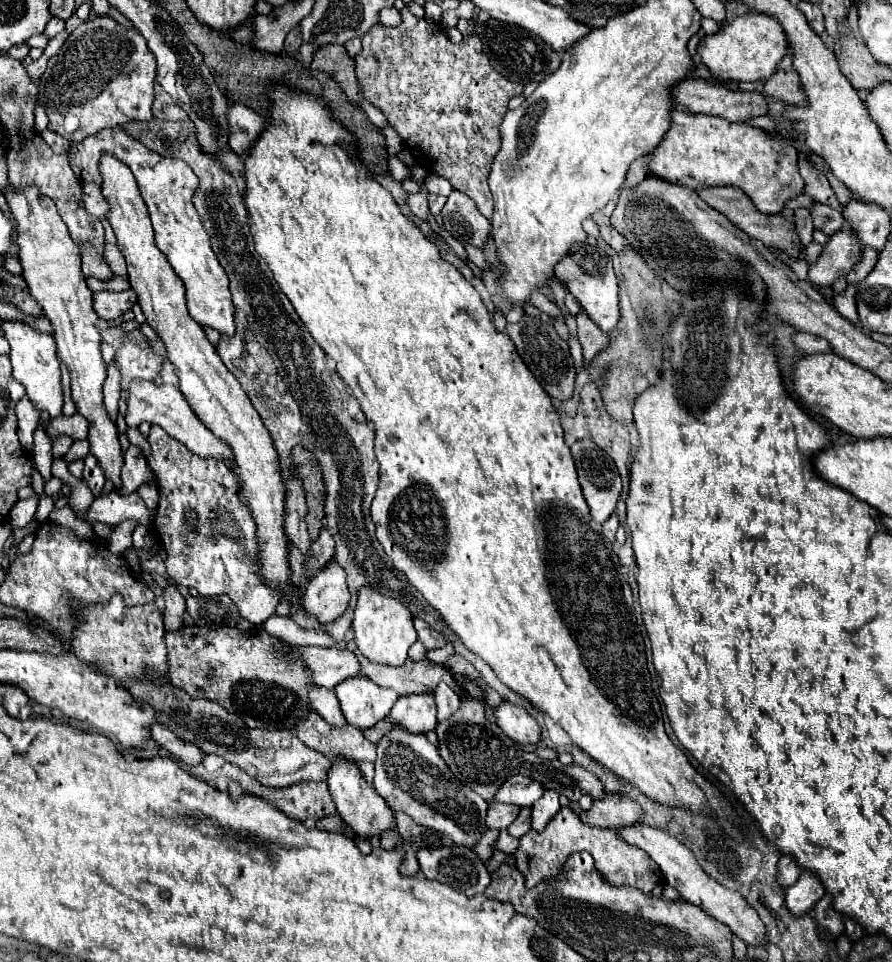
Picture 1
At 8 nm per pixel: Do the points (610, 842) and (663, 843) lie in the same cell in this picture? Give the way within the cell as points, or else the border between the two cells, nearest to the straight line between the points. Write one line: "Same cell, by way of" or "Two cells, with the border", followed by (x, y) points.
Two cells, with the border (615, 829), (620, 838), (625, 839), (628, 844), (641, 848), (656, 862), (659, 866), (662, 880)

